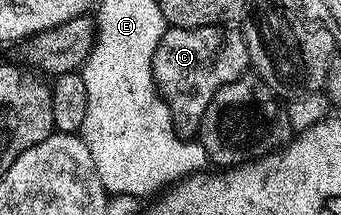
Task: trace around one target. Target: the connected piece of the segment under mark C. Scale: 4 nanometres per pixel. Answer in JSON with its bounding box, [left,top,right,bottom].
[153,24,250,138]

